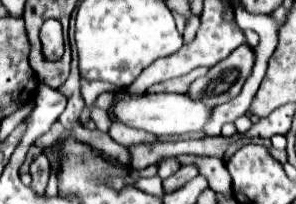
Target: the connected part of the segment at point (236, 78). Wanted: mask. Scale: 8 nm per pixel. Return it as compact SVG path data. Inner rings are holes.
M249 45L237 47L223 63L217 63L207 71L203 79L191 83L187 95L199 99L205 107L217 107L239 95L245 79L251 73L255 53Z

